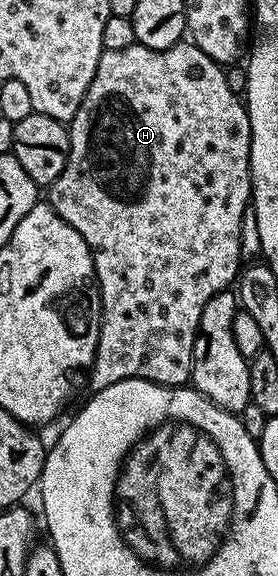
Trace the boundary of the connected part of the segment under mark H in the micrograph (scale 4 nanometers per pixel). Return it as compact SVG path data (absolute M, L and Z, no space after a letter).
M191 41L175 43L170 49L155 51L149 47L135 46L130 49L114 49L103 51L98 61L98 69L94 73L94 81L90 81L90 89L73 117L69 135L68 160L62 173L47 188L46 199L52 208L78 233L82 233L82 241L92 250L92 260L96 277L95 286L100 289L100 336L96 346L96 356L92 362L90 383L93 392L106 389L106 385L114 385L127 379L145 379L167 387L182 387L192 377L192 354L196 330L202 317L202 309L210 297L220 291L229 290L237 282L242 270L240 254L240 230L243 213L250 205L252 198L252 174L250 173L250 145L252 130L248 120L248 108L238 96L232 92L228 79L224 76L225 68L215 63L202 49L198 49Z

